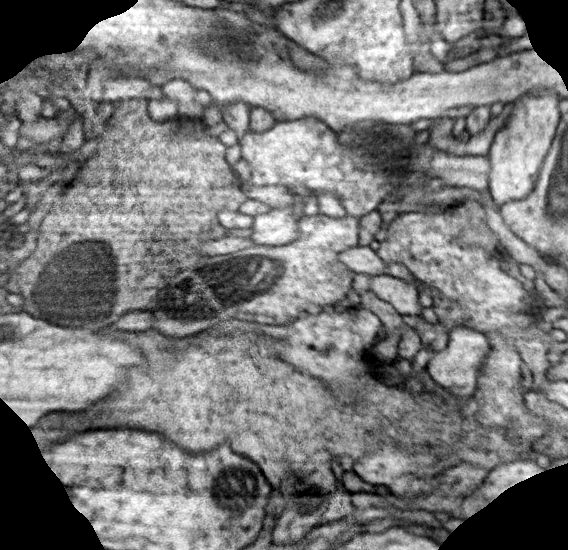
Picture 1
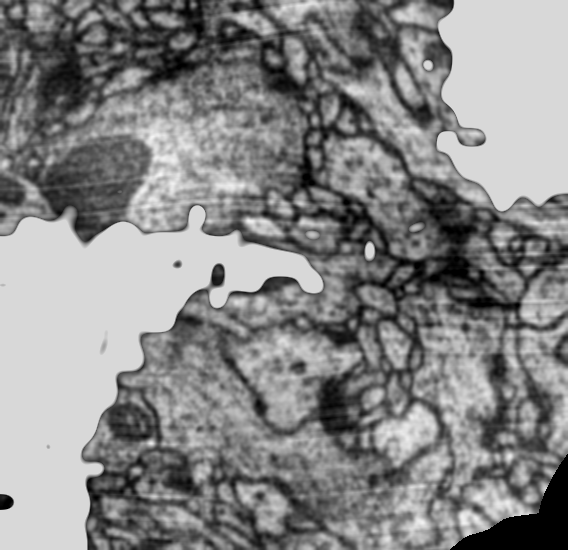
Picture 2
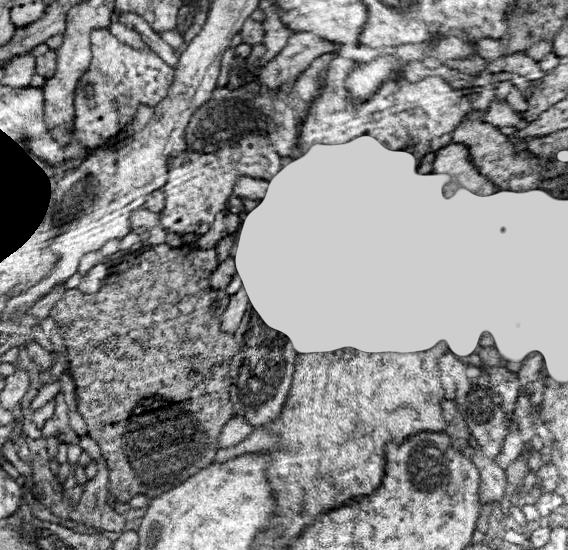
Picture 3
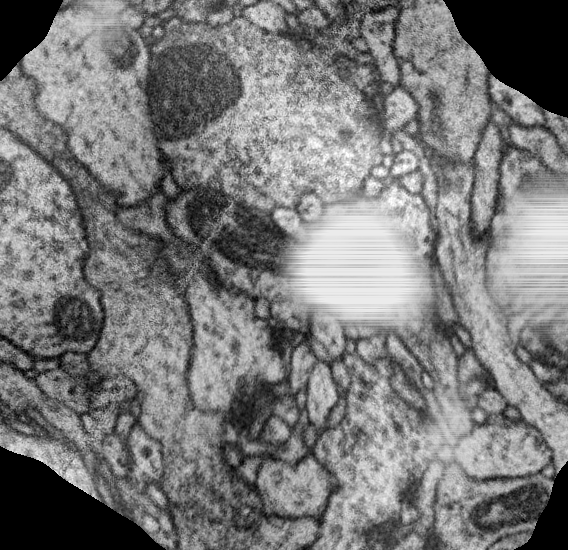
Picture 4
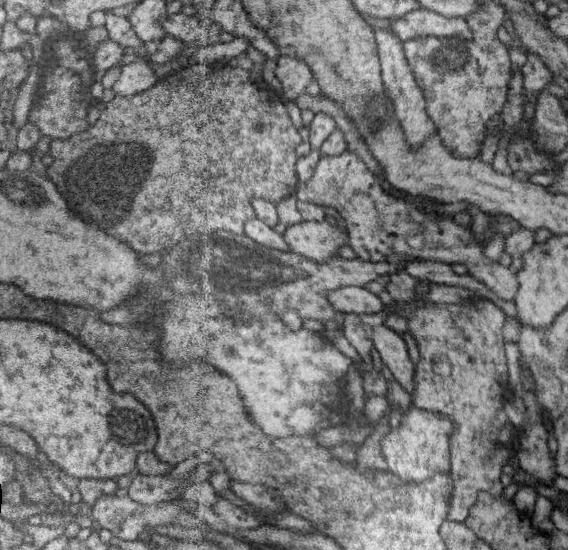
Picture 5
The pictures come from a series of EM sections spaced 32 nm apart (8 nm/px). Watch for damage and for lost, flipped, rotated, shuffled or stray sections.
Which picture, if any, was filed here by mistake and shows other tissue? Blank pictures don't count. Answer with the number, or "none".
none

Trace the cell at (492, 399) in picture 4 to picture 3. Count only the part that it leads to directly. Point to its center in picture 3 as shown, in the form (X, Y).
(253, 31)

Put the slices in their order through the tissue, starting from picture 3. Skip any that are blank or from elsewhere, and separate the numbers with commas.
3, 1, 2, 4, 5

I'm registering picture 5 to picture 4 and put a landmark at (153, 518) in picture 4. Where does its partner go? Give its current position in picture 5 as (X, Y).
(314, 547)

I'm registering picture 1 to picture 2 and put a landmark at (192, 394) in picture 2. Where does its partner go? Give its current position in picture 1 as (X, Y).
(269, 411)

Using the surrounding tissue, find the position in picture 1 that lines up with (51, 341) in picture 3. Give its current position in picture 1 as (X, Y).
(92, 127)

